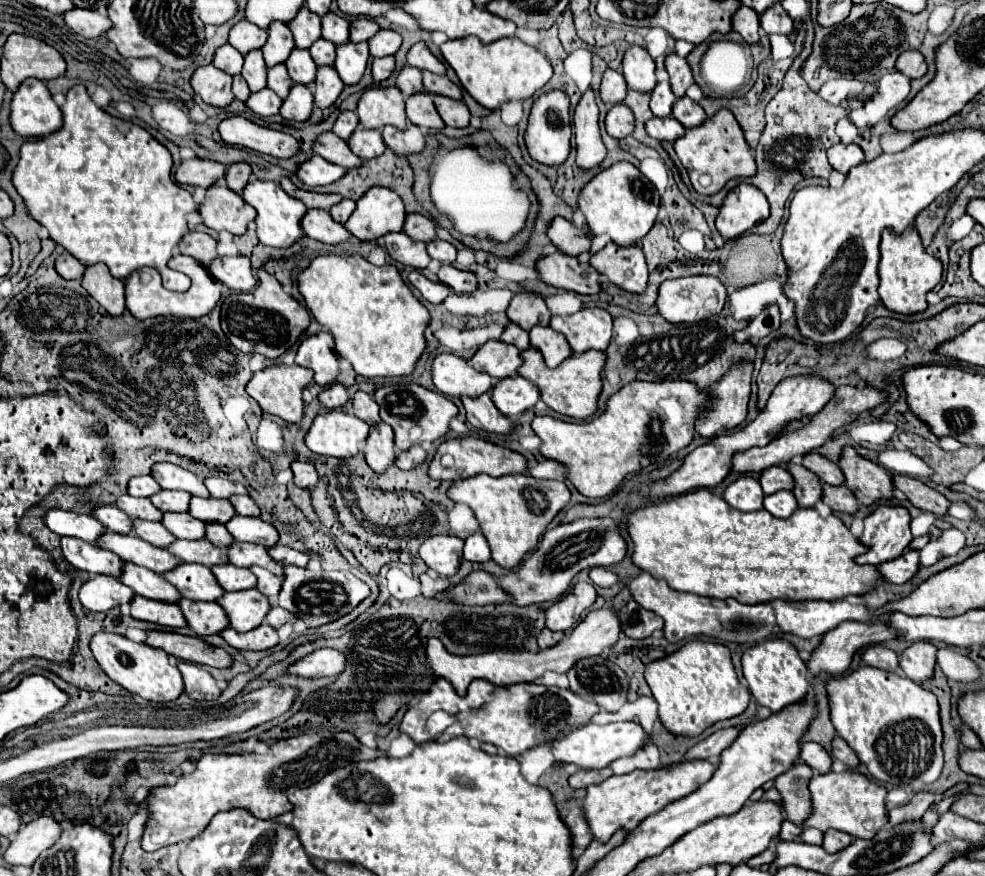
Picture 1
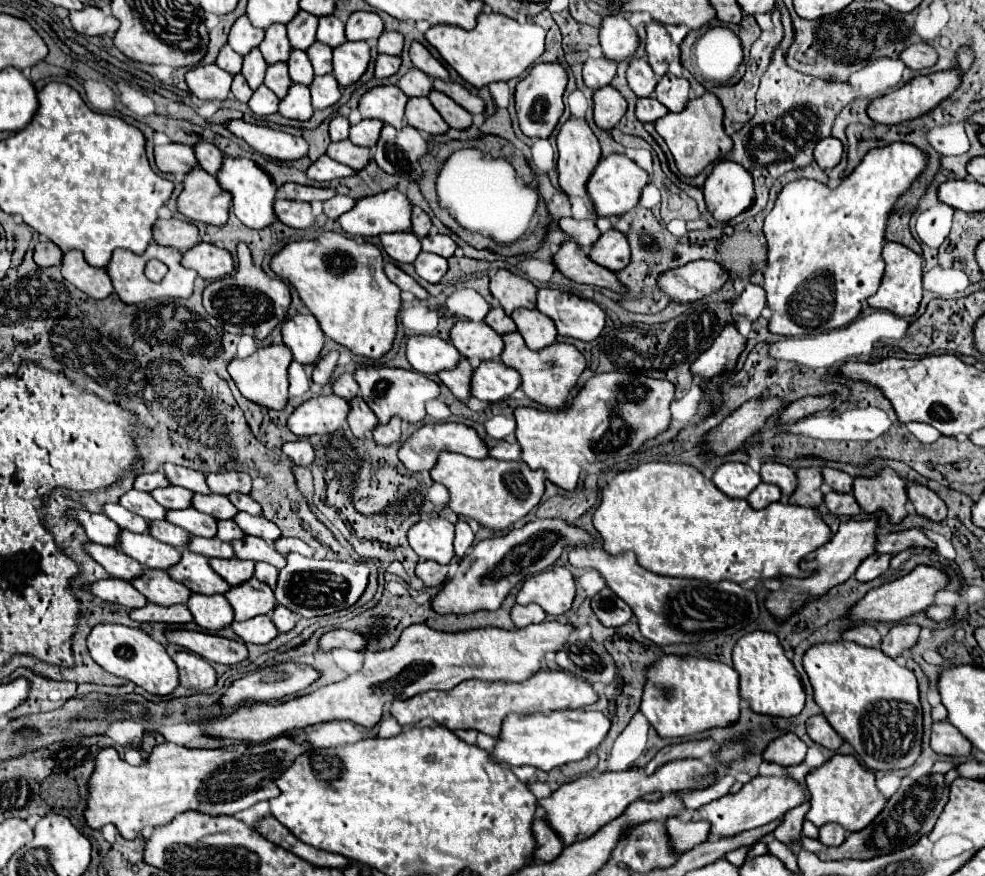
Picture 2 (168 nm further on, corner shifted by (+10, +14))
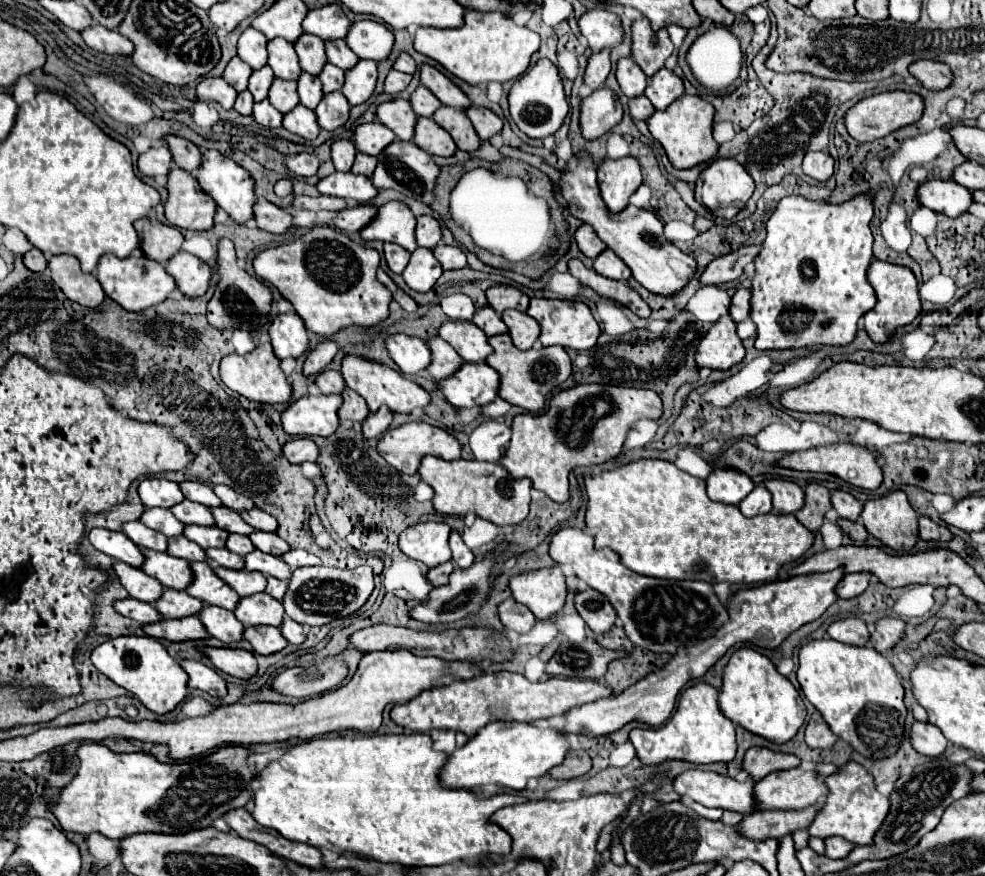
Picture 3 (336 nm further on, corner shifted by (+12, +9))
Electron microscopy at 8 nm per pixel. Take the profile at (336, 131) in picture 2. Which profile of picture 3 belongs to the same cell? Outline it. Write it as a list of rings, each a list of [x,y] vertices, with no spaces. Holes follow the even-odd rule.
[[[333,140],[331,142],[331,160],[337,170],[343,170],[343,172],[351,170],[355,154],[357,154],[357,150],[351,140]]]

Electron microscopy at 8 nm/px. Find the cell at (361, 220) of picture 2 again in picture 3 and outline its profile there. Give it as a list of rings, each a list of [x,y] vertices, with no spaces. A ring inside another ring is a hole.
[[[387,202],[377,208],[377,214],[369,226],[361,228],[359,236],[363,240],[395,242],[405,250],[413,252],[415,242],[415,216],[403,202]]]

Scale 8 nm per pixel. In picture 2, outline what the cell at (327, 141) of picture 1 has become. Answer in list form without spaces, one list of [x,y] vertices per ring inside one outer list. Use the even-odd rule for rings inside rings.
[[[339,141],[331,143],[327,149],[327,155],[343,165],[353,167],[355,171],[361,171],[371,161],[371,151],[367,147],[357,147],[351,141]]]

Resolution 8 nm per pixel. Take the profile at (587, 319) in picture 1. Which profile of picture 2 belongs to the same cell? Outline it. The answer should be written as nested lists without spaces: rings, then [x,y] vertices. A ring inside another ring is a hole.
[[[539,289],[537,309],[553,319],[557,333],[563,337],[593,341],[605,327],[605,311],[597,303],[573,293]]]

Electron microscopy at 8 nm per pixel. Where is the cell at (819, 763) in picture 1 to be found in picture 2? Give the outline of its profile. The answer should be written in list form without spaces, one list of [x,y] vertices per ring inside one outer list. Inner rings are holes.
[[[793,733],[781,735],[777,739],[773,739],[765,751],[763,751],[763,761],[769,763],[777,763],[781,767],[791,767],[791,765],[799,765],[803,763],[807,753],[807,745]]]

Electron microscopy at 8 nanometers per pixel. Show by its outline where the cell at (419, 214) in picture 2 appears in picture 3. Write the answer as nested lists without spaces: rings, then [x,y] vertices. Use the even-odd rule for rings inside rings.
[[[419,216],[417,218],[417,244],[423,248],[433,248],[441,240],[441,226],[433,216]]]

